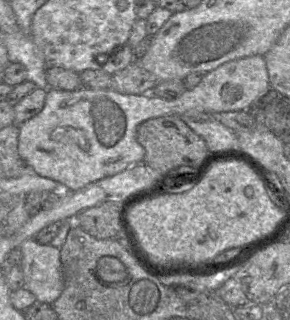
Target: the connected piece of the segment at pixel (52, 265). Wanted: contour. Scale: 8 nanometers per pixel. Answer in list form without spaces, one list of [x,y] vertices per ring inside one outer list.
[[[33,239],[24,241],[19,249],[22,252],[21,268],[24,274],[24,288],[29,290],[38,302],[53,304],[64,290],[64,275],[60,259],[60,249],[50,244],[38,244]]]

